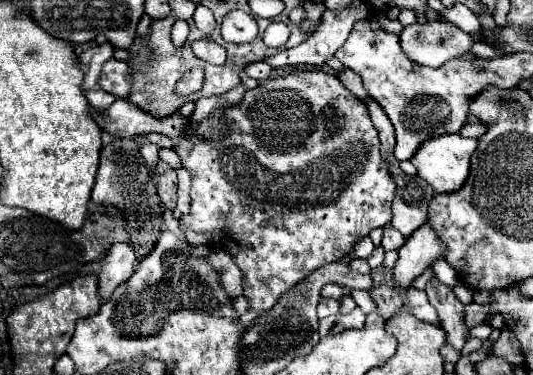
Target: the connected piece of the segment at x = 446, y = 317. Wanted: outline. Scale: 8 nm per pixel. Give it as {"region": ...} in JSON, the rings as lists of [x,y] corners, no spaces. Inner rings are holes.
{"region":[[[435,277],[427,283],[425,293],[441,317],[441,327],[445,329],[447,345],[461,351],[465,341],[469,339],[469,329],[465,329],[463,323],[463,303],[453,295],[447,285],[439,283]]]}

